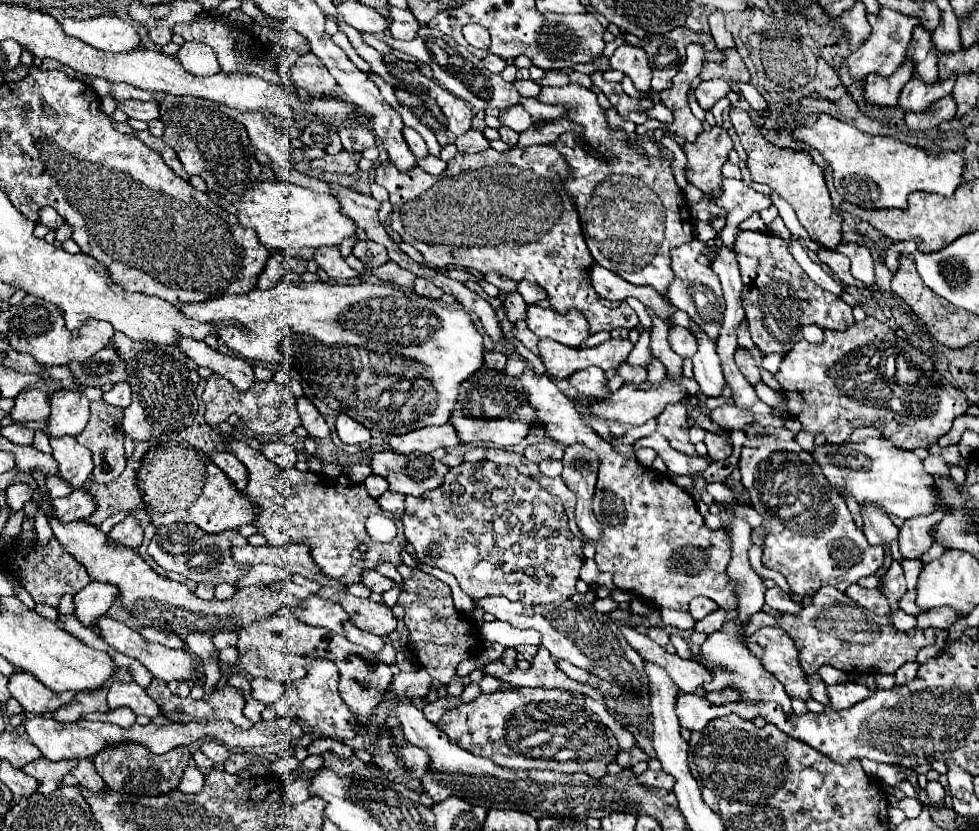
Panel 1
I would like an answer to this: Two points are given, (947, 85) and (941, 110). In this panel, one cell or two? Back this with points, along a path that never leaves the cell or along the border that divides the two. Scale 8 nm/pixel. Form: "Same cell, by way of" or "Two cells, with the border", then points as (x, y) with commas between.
Two cells, with the border (905, 112), (911, 111), (915, 113), (926, 110), (927, 106), (930, 106), (933, 102), (937, 102), (937, 100), (944, 98), (947, 94), (952, 94)

